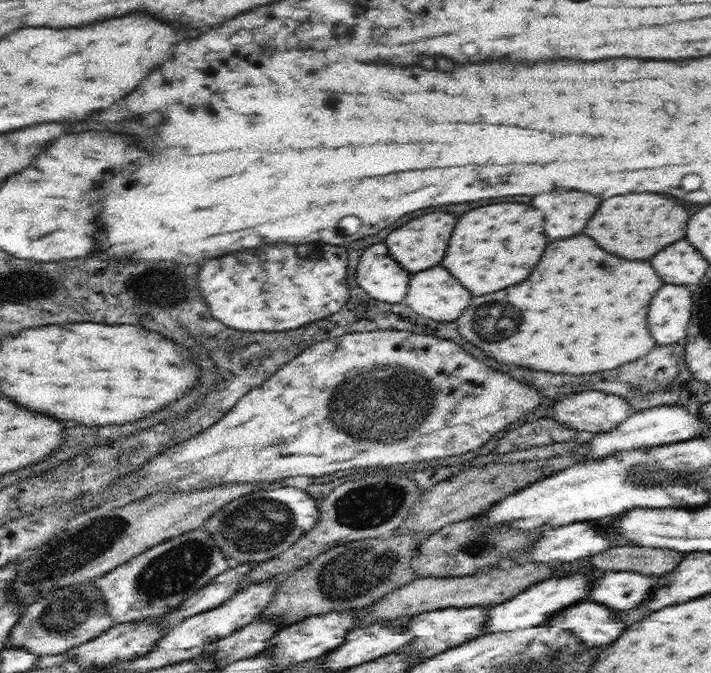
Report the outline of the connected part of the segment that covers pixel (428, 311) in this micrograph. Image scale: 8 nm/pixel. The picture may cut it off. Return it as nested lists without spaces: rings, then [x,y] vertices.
[[[434,266],[410,276],[410,290],[404,302],[421,316],[436,322],[452,322],[470,300],[472,294],[444,266]]]

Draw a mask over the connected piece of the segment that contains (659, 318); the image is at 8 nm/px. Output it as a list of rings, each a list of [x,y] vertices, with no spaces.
[[[664,284],[652,298],[648,312],[648,328],[656,344],[666,346],[686,338],[690,324],[690,290],[684,286]]]

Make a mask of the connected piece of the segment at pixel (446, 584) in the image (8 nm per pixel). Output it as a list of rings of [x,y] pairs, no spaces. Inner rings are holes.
[[[527,562],[526,564],[507,564],[478,570],[474,574],[459,577],[417,577],[375,603],[359,610],[359,626],[366,627],[376,621],[396,620],[403,616],[413,617],[420,613],[448,607],[468,608],[472,606],[493,607],[509,598],[524,592],[529,586],[538,584],[552,576],[550,568],[555,562]]]

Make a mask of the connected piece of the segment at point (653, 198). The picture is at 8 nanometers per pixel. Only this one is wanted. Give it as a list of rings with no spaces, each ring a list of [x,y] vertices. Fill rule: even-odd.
[[[624,194],[602,200],[594,218],[586,224],[584,234],[592,236],[598,246],[612,254],[642,260],[652,258],[668,244],[682,240],[686,236],[686,222],[686,208],[676,204],[672,198],[664,198],[660,194]]]

